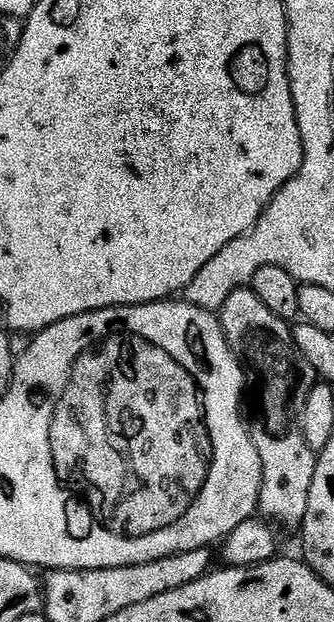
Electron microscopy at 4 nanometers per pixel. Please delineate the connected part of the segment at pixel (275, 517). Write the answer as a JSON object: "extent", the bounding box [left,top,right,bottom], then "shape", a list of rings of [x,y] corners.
{"extent":[217,286,317,529],"shape":[[[250,286],[239,287],[235,291],[231,291],[229,293],[229,301],[225,301],[225,305],[217,312],[217,314],[219,316],[219,323],[223,327],[223,332],[227,338],[227,343],[231,346],[231,352],[233,352],[234,355],[239,358],[240,363],[243,364],[245,383],[249,388],[249,403],[252,403],[251,415],[249,411],[249,430],[253,445],[257,449],[257,457],[261,457],[261,473],[263,474],[261,477],[259,506],[257,508],[258,514],[275,525],[280,523],[283,527],[295,527],[295,529],[302,528],[303,522],[305,521],[305,509],[309,509],[309,489],[313,489],[313,473],[315,472],[317,452],[315,452],[305,441],[305,433],[299,424],[299,413],[305,405],[307,395],[317,382],[317,376],[315,372],[304,363],[302,357],[299,355],[299,350],[295,344],[295,336],[292,328],[289,326],[288,320],[277,317],[277,313],[272,313],[271,310],[261,302],[261,297],[257,297],[257,293],[251,291]]]}

